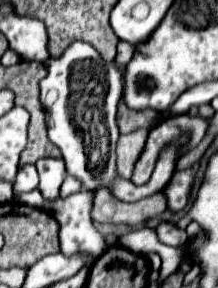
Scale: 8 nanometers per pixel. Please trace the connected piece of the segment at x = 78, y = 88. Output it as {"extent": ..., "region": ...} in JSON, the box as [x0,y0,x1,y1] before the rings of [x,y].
{"extent":[40,41,182,203],"region":[[[76,41],[60,57],[48,59],[46,69],[48,75],[40,81],[40,101],[46,109],[48,137],[62,151],[68,175],[80,179],[86,191],[98,191],[100,187],[108,187],[110,193],[124,203],[136,203],[164,189],[180,157],[182,147],[178,139],[160,151],[152,179],[146,185],[138,187],[132,181],[122,179],[116,171],[116,105],[122,95],[122,75],[114,67],[114,63],[104,61],[92,45]]]}

